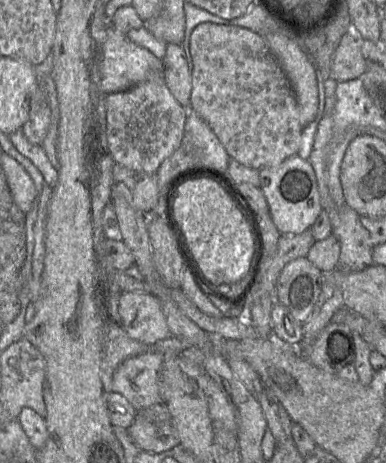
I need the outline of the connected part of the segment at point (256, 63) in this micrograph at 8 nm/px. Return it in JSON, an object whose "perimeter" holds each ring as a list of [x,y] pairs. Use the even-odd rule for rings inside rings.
{"perimeter":[[[204,22],[197,25],[191,34],[190,54],[193,68],[191,70],[192,89],[189,107],[211,128],[231,159],[234,159],[245,166],[260,170],[265,167],[277,166],[290,156],[298,154],[301,143],[301,134],[304,127],[299,122],[296,97],[283,69],[275,56],[271,53],[262,36],[239,26]]]}

